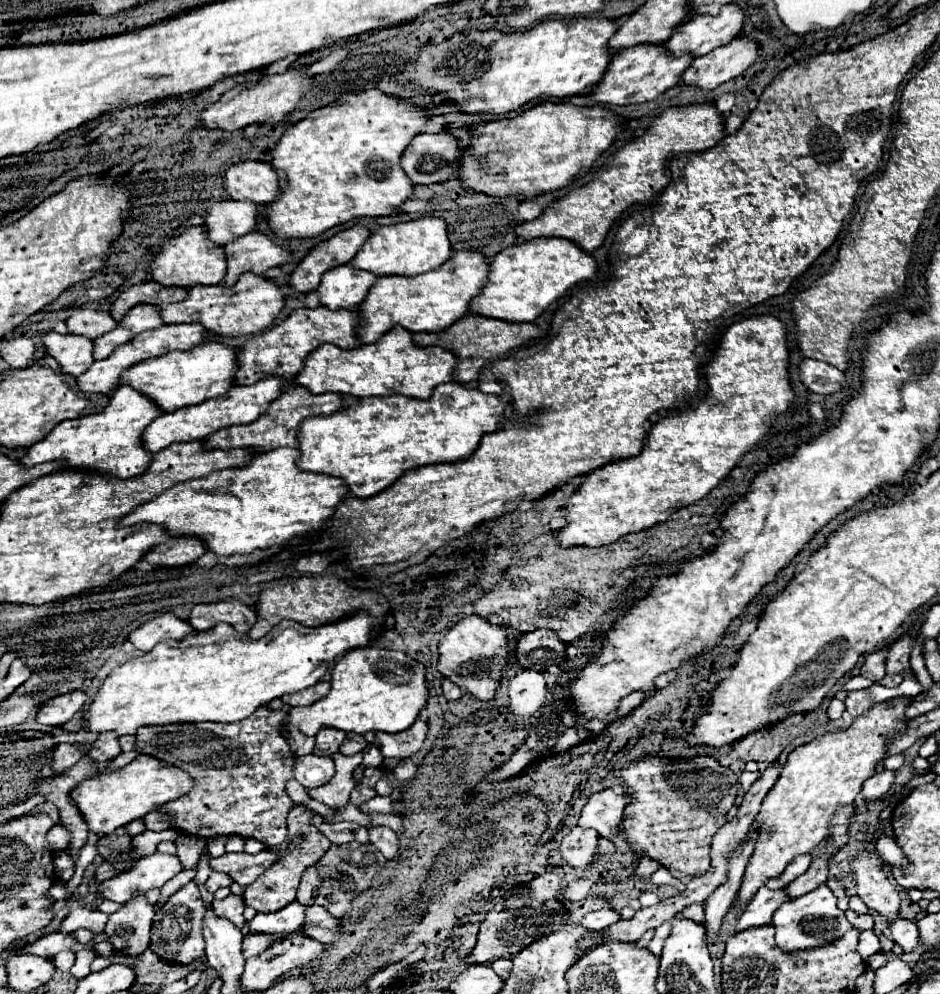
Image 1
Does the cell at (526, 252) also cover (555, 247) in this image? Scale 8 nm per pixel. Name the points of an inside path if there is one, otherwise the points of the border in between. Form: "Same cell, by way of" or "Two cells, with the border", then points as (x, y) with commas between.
Same cell, by way of (537, 262)

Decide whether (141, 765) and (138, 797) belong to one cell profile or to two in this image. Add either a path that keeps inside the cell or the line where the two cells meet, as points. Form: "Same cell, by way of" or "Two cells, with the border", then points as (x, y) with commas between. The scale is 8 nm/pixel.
Same cell, by way of (148, 775)

